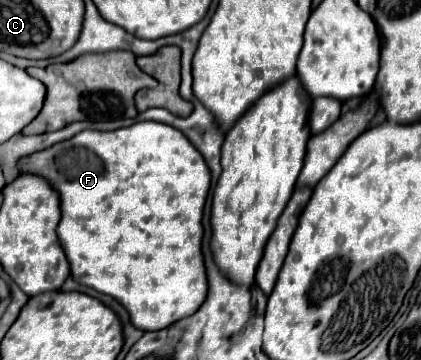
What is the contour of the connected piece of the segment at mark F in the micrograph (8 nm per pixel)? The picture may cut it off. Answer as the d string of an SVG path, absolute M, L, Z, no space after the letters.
M142 121L142 123L134 123L130 127L106 131L106 133L102 133L102 131L82 131L68 141L56 143L54 147L48 147L44 151L38 151L38 153L22 159L20 169L24 173L42 175L60 193L62 221L58 225L58 237L60 237L60 243L64 247L64 253L70 261L70 269L72 269L74 279L92 287L92 289L96 289L96 291L100 291L100 293L106 293L106 295L118 299L128 309L134 327L138 327L142 331L158 331L158 329L172 325L174 321L180 321L188 315L194 315L200 309L200 305L204 303L204 299L208 295L208 279L206 279L206 267L204 267L204 255L202 255L202 237L204 237L202 213L204 213L204 203L206 203L208 189L210 189L210 169L208 169L202 153L178 129L174 129L166 123Z

